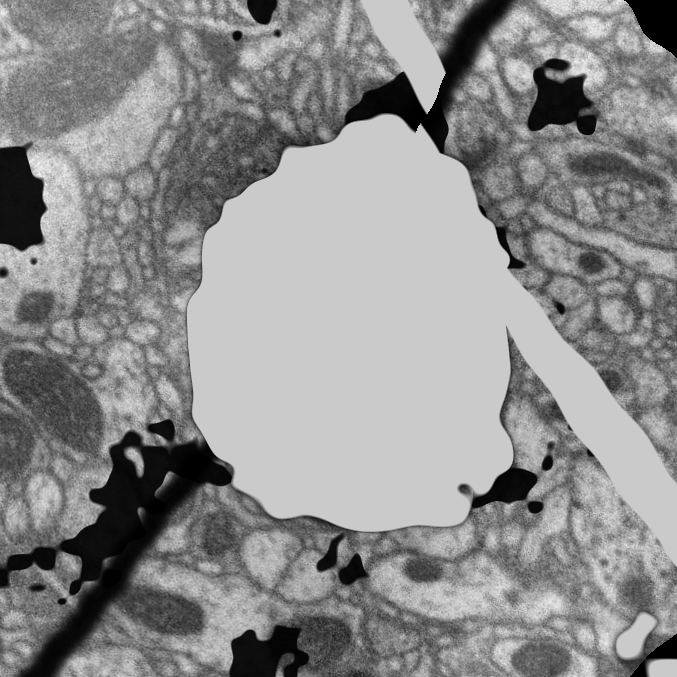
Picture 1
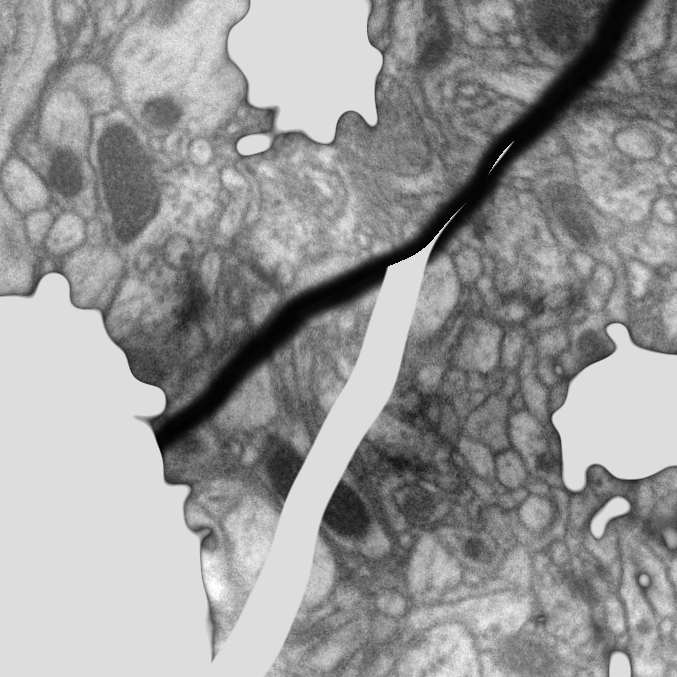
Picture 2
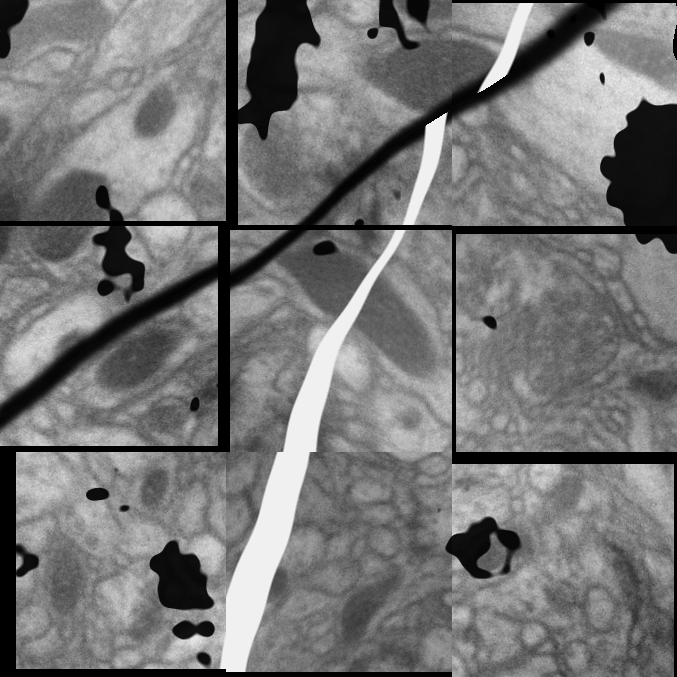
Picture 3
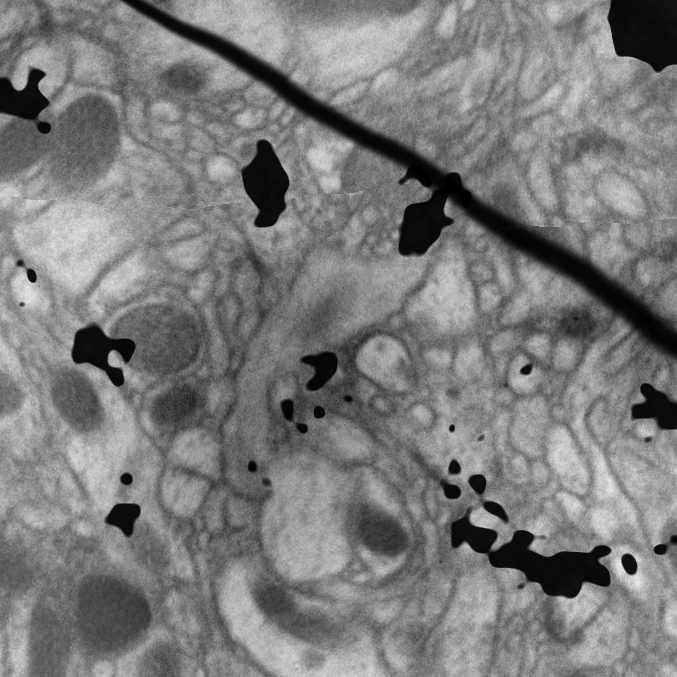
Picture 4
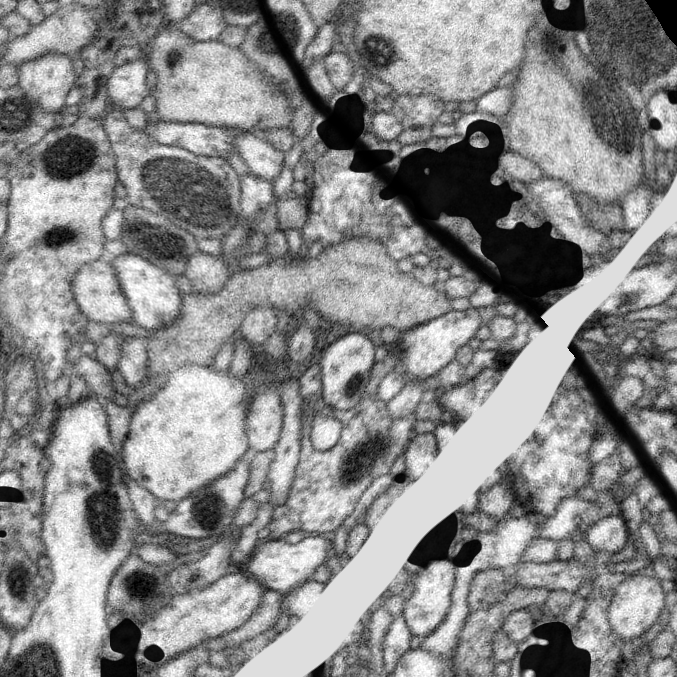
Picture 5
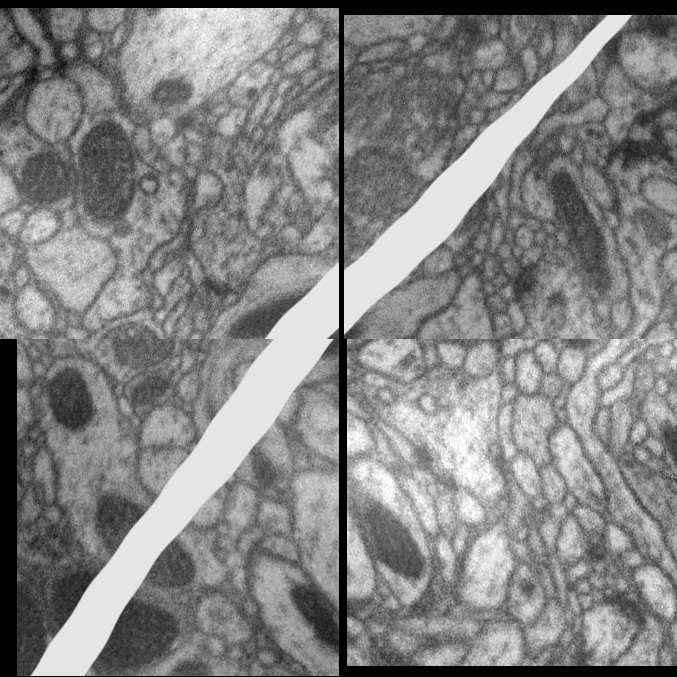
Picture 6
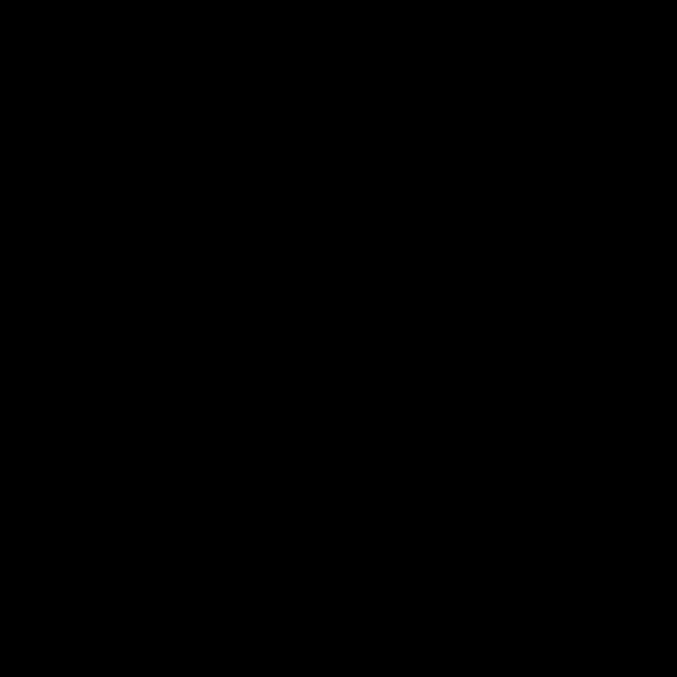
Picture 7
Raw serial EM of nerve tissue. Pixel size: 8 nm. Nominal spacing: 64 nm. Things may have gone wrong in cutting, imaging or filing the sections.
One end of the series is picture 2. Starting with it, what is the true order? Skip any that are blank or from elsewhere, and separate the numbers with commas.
2, 3, 1, 6, 4, 5

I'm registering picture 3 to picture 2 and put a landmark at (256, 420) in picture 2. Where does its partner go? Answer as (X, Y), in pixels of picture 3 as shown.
(199, 306)

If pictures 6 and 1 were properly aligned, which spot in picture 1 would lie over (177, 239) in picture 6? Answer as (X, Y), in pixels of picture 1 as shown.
(155, 389)

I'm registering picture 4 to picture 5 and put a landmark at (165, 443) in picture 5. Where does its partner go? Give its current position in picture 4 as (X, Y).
(298, 531)

